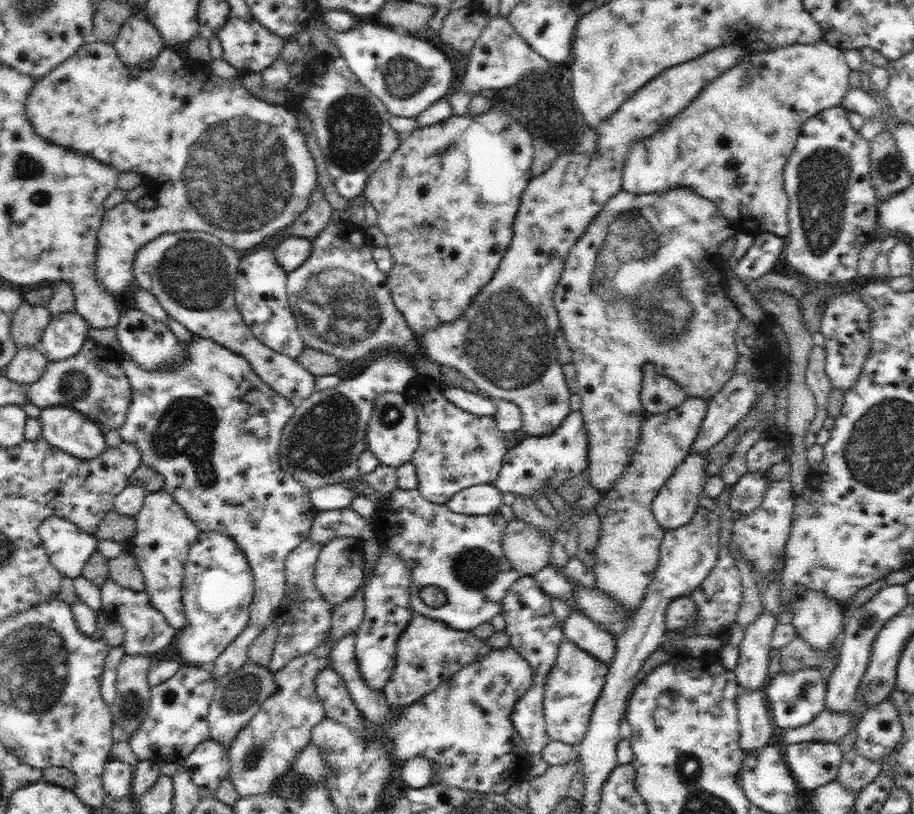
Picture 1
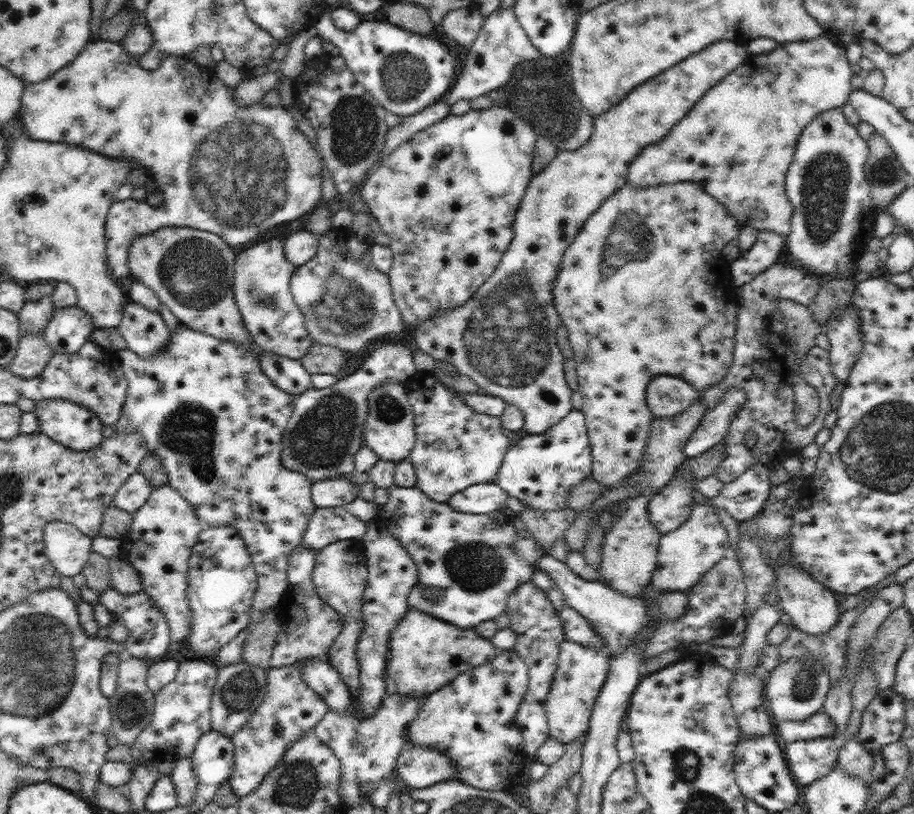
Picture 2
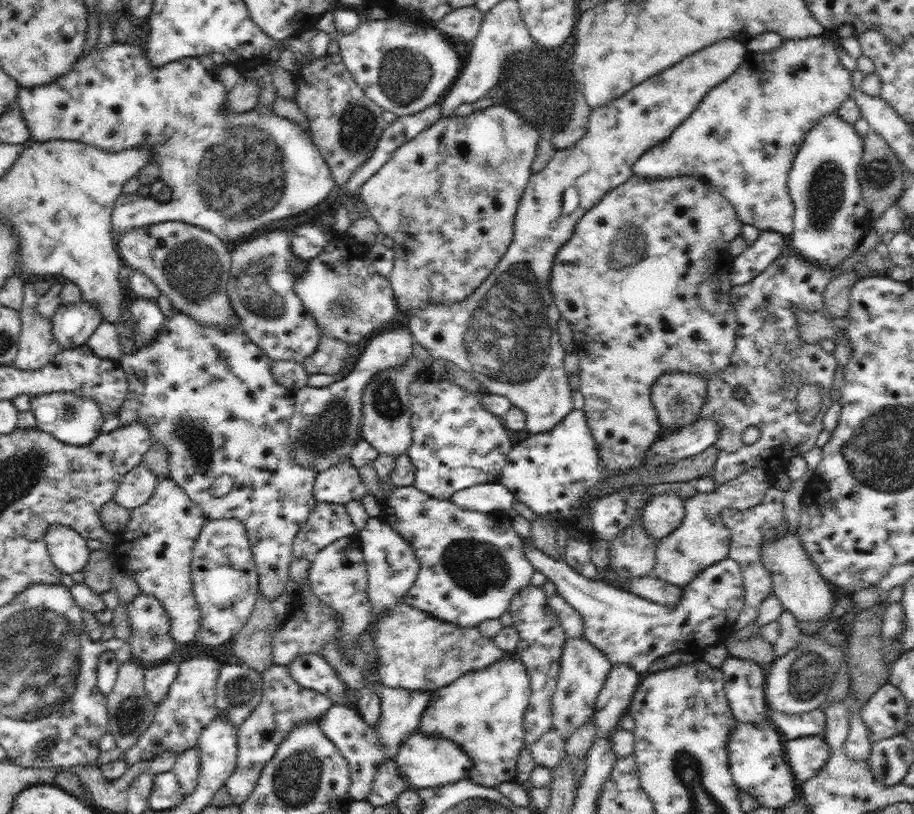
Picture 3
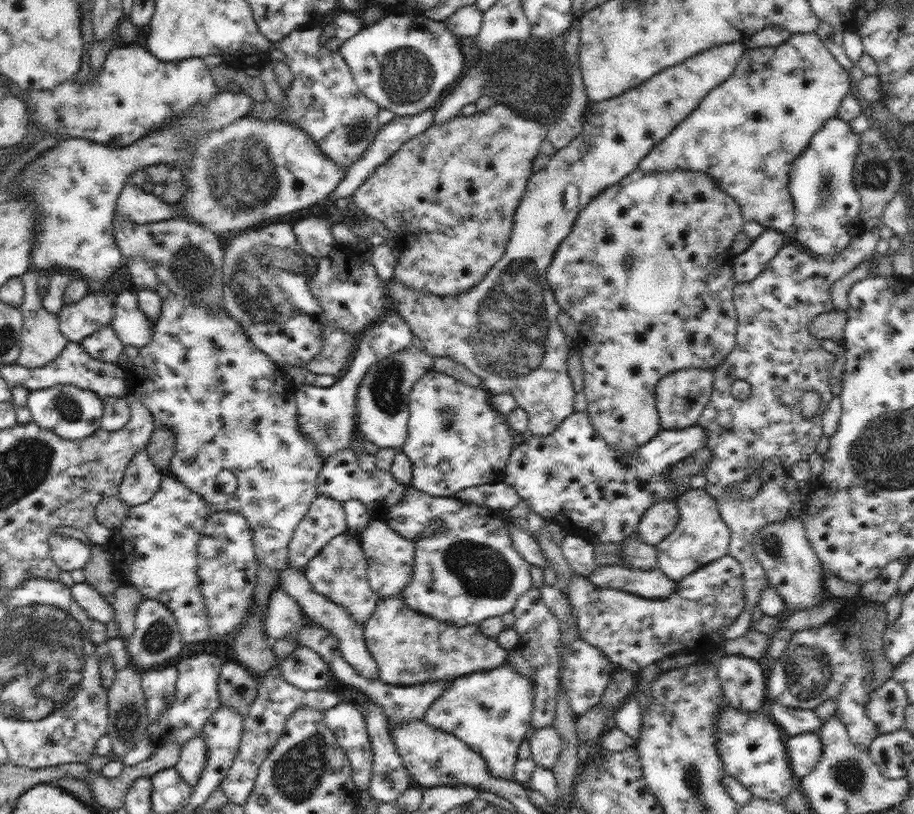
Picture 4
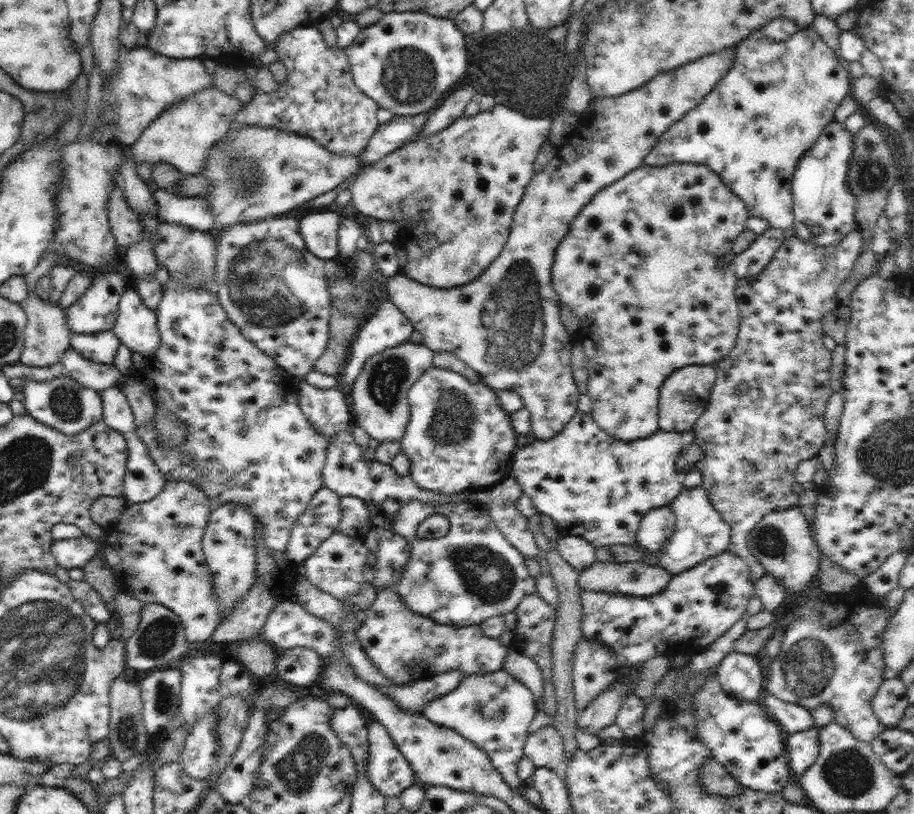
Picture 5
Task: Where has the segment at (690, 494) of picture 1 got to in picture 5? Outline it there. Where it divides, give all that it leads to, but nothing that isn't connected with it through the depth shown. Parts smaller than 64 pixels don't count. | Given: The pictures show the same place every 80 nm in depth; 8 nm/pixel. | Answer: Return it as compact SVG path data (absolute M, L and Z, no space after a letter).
M670 506L656 508L642 518L637 530L637 544L652 552L660 550L674 529L675 516Z

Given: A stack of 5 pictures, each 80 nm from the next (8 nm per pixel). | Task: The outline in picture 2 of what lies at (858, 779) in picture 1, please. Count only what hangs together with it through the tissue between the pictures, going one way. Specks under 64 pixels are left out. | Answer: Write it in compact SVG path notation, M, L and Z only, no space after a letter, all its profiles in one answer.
M855 738L845 743L839 750L837 764L846 774L853 774L866 782L869 782L874 766L873 754Z

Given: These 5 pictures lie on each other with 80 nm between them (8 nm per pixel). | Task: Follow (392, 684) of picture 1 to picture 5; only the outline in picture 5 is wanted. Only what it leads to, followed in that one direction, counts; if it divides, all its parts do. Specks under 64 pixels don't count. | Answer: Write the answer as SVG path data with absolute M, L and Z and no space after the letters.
M386 587L376 591L376 600L369 607L355 612L359 619L357 637L368 658L386 678L395 684L413 683L415 680L436 676L447 670L460 670L465 677L471 674L486 674L503 668L509 648L502 645L499 639L486 636L481 625L459 627L440 624L410 610L394 588Z

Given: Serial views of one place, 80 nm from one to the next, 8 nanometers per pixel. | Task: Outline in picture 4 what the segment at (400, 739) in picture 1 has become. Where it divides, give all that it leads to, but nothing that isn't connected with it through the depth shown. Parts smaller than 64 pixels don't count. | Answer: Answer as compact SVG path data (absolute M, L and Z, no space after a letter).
M508 660L489 671L473 672L453 681L430 705L423 720L465 742L486 761L494 778L515 780L515 764L521 742L531 728L531 710L535 687L527 676L522 676Z

